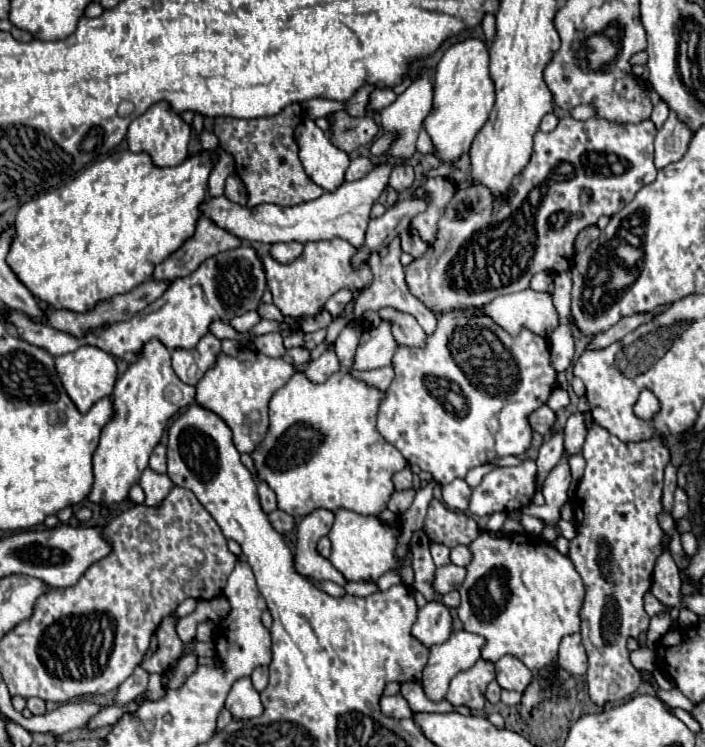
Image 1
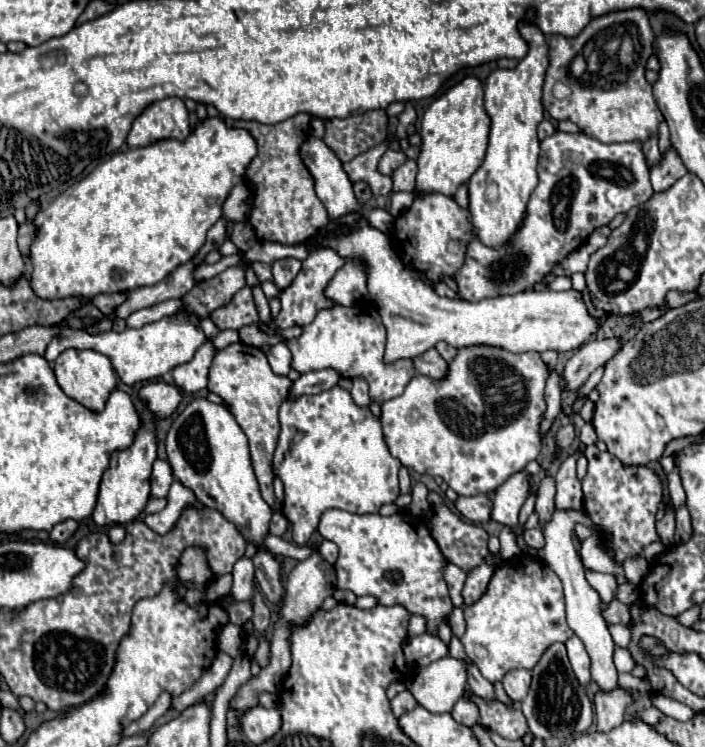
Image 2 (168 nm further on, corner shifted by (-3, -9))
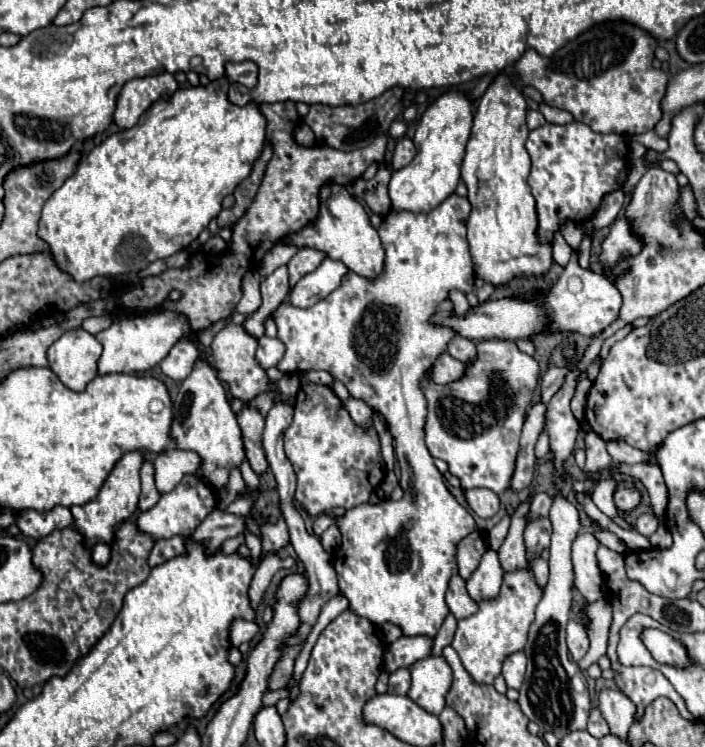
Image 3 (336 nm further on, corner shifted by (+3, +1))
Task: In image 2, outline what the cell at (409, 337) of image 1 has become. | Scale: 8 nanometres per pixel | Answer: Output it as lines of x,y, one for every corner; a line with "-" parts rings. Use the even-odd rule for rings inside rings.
426,350
418,358
412,358
414,368
418,374
430,376
430,378
444,378
446,376
446,360
436,350

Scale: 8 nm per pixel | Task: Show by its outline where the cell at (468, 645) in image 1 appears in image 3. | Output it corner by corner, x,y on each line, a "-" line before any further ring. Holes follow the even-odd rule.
428,656
424,660
418,660
412,666
412,686
408,690
408,698
416,702
420,708
424,708
426,712
432,712
438,716
444,708
444,696
448,694
450,684
452,684
452,670
446,664
446,660
442,656

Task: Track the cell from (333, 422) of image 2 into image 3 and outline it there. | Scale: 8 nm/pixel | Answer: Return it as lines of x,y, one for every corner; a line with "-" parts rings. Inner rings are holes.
306,384
300,388
294,404
294,420
284,434
284,450
298,478
296,502
304,506
310,516
320,516
338,506
354,508
358,504
368,502
370,494
382,484
382,478
386,472
384,460
380,456
380,442
378,442
376,430
364,432
360,426
356,426
348,416
342,400
334,394
330,386

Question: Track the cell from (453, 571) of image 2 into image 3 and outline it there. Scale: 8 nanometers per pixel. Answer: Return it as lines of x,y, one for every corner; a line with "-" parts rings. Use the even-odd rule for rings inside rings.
454,576
450,580
450,588
446,592
446,604
450,608
450,612
460,620
466,616
472,616
478,608
478,604
468,596
466,590
466,582
460,576

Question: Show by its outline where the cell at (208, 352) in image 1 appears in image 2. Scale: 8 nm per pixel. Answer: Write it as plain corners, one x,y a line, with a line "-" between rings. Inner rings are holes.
210,340
204,342
190,362
174,368
172,374
174,374
176,386
180,386
184,392
192,392
192,394
198,390
204,390
206,382
208,382
208,368
214,360
214,354
216,354
214,344

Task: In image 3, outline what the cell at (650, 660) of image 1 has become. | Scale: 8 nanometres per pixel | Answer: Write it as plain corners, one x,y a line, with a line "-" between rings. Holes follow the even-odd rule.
606,600
586,602
584,604
584,616
588,616
590,650
578,662
582,672
586,672
586,668
590,664
594,664
600,656
606,654
606,642
608,642
608,630
610,630
610,622
612,622
612,610
610,610
610,604

